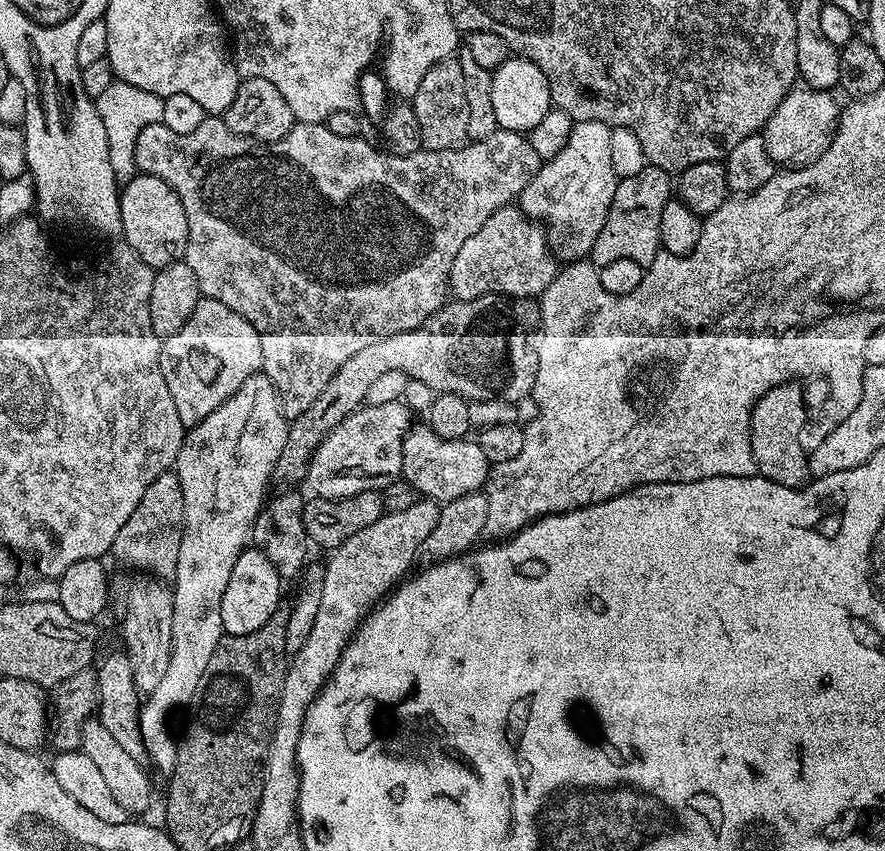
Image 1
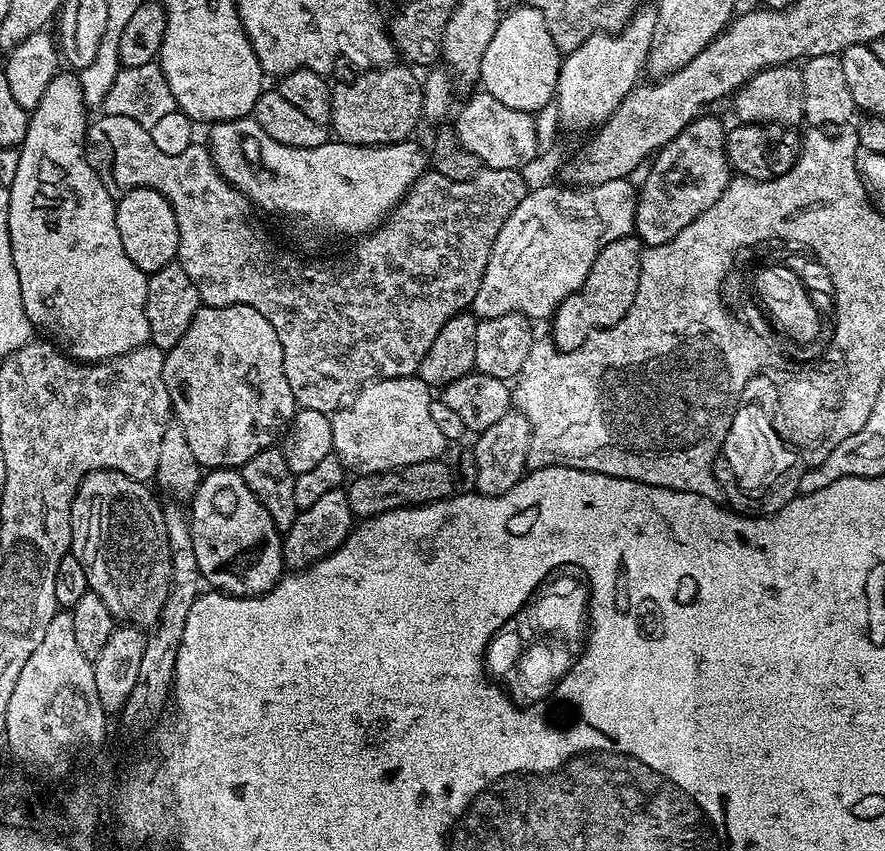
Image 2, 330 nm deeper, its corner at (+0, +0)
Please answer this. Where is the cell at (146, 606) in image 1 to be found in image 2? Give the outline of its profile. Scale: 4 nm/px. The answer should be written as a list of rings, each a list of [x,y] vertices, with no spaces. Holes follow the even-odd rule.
[[[89,472],[81,480],[72,498],[71,556],[82,562],[86,570],[86,582],[89,589],[106,602],[106,610],[120,622],[127,622],[141,629],[151,629],[162,614],[162,606],[168,597],[172,585],[172,567],[170,566],[170,544],[166,534],[164,509],[161,501],[156,501],[154,493],[143,480],[135,480],[121,472]]]

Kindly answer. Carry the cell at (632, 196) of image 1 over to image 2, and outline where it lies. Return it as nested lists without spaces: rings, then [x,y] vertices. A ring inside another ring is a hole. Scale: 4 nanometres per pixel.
[[[635,235],[618,238],[600,251],[598,258],[594,258],[594,266],[590,266],[590,274],[586,274],[586,282],[567,296],[551,316],[551,343],[560,351],[569,352],[582,346],[593,332],[614,326],[628,313],[634,294],[638,294],[641,251],[642,245]]]

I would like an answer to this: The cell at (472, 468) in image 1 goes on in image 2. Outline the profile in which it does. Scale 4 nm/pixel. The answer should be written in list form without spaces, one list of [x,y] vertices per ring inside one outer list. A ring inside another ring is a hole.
[[[419,375],[403,376],[393,380],[377,378],[372,383],[365,384],[355,396],[331,413],[332,451],[336,459],[349,473],[362,476],[375,472],[390,472],[418,462],[441,459],[446,452],[446,441],[442,430],[438,430],[434,417],[430,414],[433,399],[433,389],[429,388],[426,382],[422,382]]]

